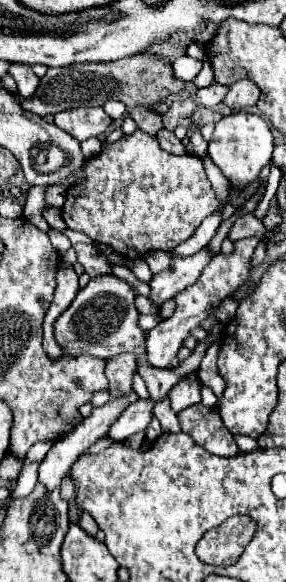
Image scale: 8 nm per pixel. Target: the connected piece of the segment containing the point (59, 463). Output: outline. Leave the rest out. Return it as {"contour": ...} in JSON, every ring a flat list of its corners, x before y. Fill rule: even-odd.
{"contour":[[132,390,128,396,122,396,122,398,114,398,114,400,110,400,110,402,106,402,104,406,100,406,100,408,94,408,92,410,92,414,88,416,88,418,84,418,68,436,64,436,64,440,58,440,56,442,56,446,46,454,46,458,42,460,42,464,40,464,40,472,38,472,38,480,52,492,54,488,58,488,60,486,60,482,62,482,62,478,70,472,70,468,72,468,72,464,96,442,96,440,100,440,102,436,104,436,104,432,108,432,108,428,120,418,120,414,124,412,124,408,128,408,130,404,134,404,138,400,138,394]]}

